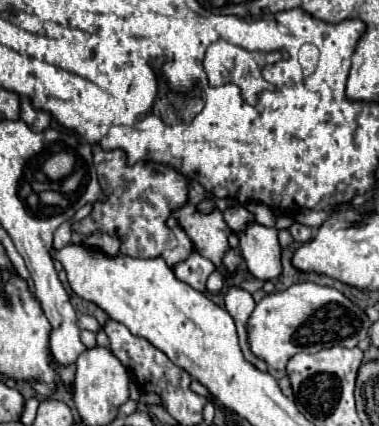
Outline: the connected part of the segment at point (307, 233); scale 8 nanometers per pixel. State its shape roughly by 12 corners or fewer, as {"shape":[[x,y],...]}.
{"shape":[[293,222],[291,236],[297,242],[309,242],[313,230],[305,224]]}

